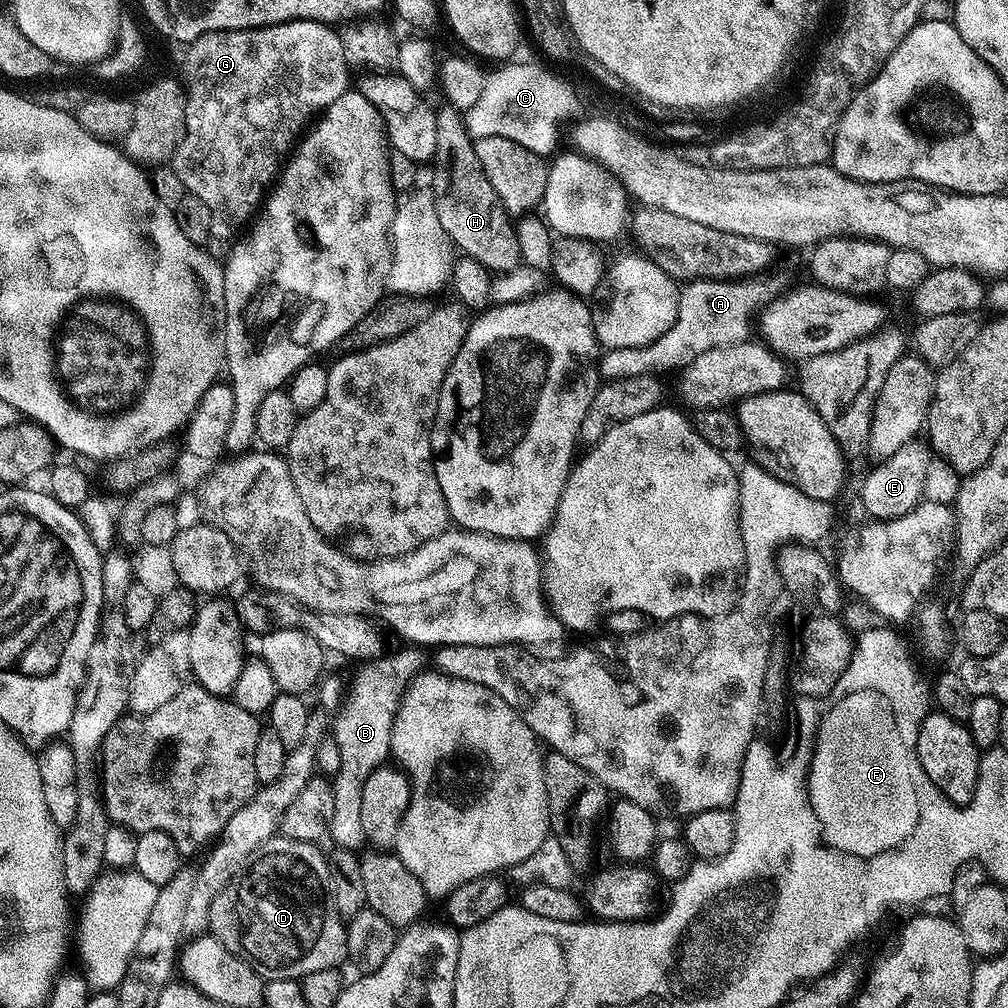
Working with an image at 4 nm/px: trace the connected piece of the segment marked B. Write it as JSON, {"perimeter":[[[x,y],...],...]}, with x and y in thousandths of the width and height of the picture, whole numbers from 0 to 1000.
{"perimeter":[[[417,641],[410,642],[409,647],[397,648],[393,656],[386,659],[385,663],[373,663],[377,661],[363,661],[353,673],[334,707],[335,712],[331,718],[331,734],[335,744],[337,758],[335,770],[330,771],[329,783],[331,784],[331,807],[328,817],[325,820],[326,832],[332,840],[356,844],[358,838],[362,838],[362,823],[359,818],[359,783],[363,773],[375,761],[378,761],[388,749],[390,717],[393,714],[394,704],[400,697],[401,687],[405,680],[419,667],[427,657],[426,648]]]}

